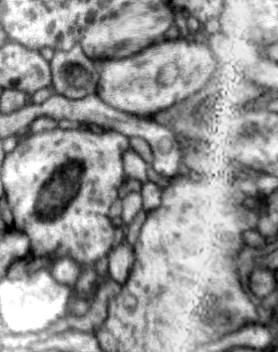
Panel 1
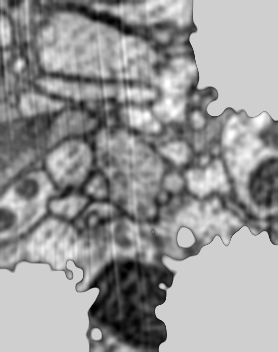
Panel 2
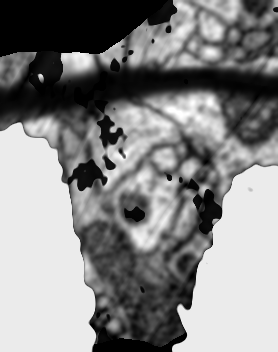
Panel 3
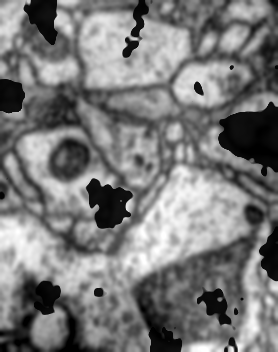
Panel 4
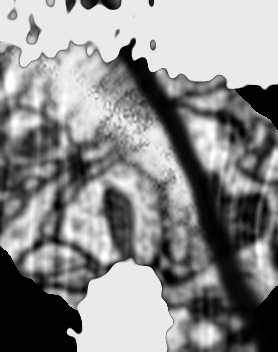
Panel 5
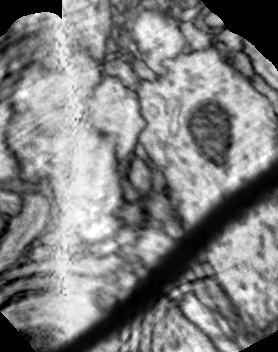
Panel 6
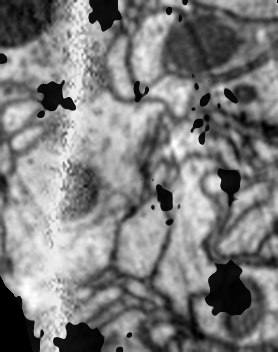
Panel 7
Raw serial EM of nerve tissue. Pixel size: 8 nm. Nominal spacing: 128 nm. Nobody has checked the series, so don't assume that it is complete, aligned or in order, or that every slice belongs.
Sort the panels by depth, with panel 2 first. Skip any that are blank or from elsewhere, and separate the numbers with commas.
2, 3, 4, 5, 1, 6, 7

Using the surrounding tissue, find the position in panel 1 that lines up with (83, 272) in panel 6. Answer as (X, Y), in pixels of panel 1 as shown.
(243, 156)

